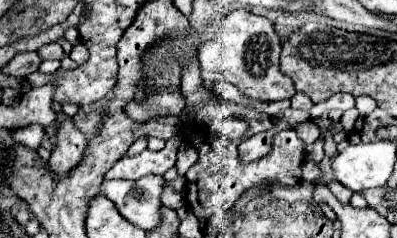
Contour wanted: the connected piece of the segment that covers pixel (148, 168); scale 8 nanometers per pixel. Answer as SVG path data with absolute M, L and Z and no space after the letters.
M175 136L167 142L167 146L159 152L143 150L137 156L123 156L115 162L111 170L107 170L107 180L139 180L145 174L165 174L169 168L175 166L175 154L181 140Z

